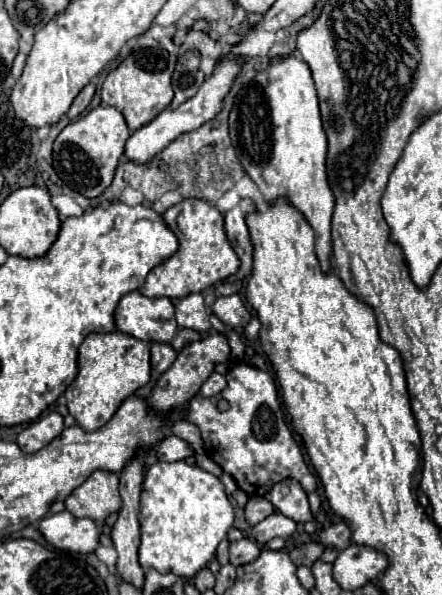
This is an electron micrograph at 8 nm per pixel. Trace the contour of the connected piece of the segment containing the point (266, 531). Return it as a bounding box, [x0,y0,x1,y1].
[253,513,295,545]

